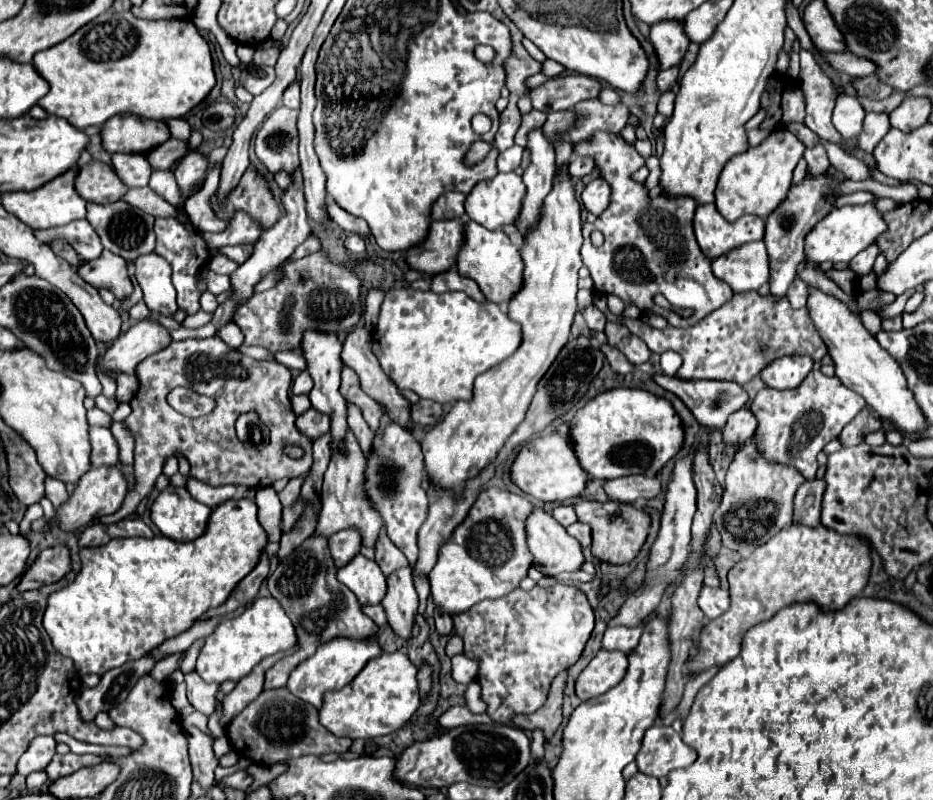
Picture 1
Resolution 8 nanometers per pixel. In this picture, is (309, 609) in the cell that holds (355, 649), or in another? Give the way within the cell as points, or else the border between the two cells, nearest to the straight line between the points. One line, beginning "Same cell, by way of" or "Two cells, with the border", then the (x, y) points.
Two cells, with the border (306, 659), (309, 659), (309, 656), (312, 656), (320, 645), (323, 645), (323, 642), (328, 642), (336, 637), (354, 638), (355, 640), (376, 637)

